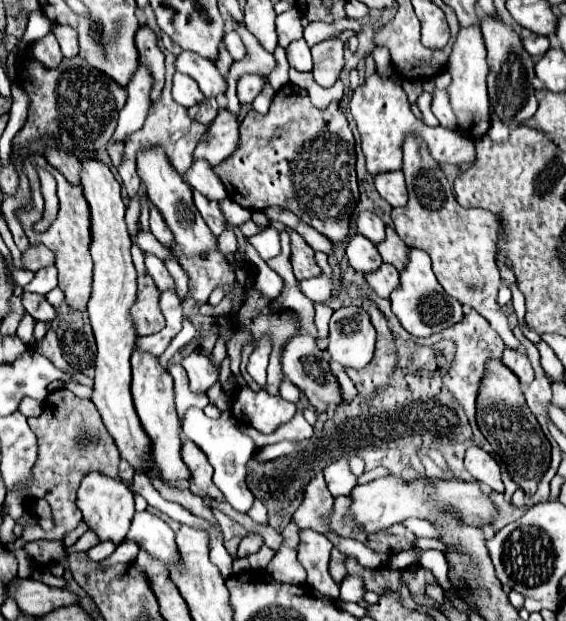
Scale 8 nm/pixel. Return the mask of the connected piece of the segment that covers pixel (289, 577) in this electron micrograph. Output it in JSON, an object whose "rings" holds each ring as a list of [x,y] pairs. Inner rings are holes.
{"rings":[[[290,546],[290,556],[274,556],[266,568],[276,580],[288,582],[288,584],[304,584],[306,582],[306,570],[296,558],[296,548]]]}

